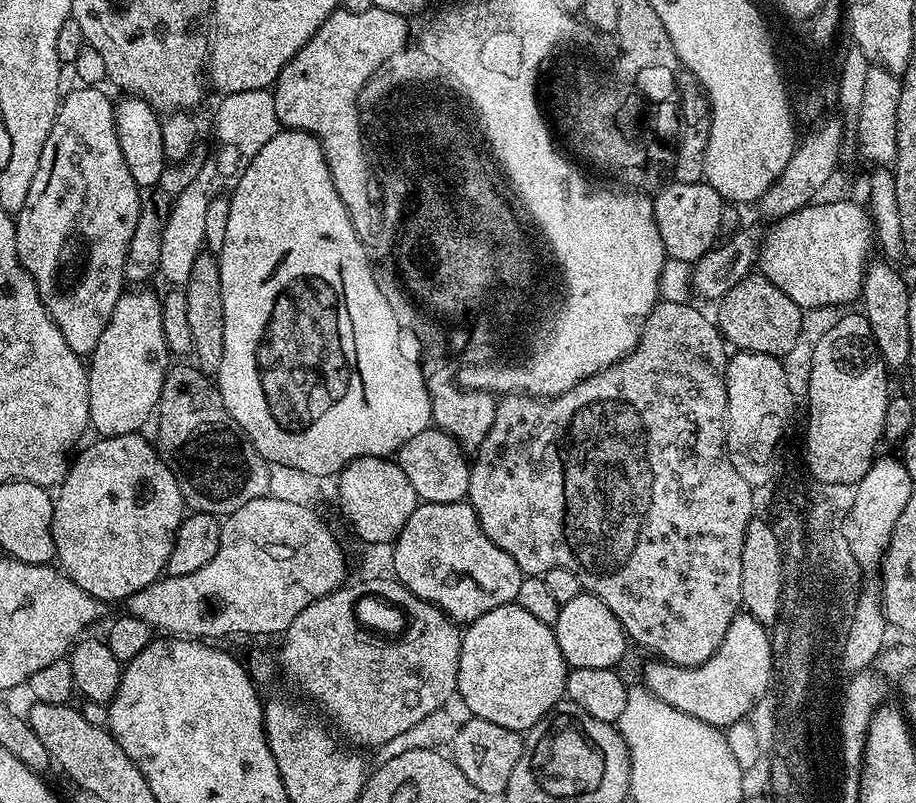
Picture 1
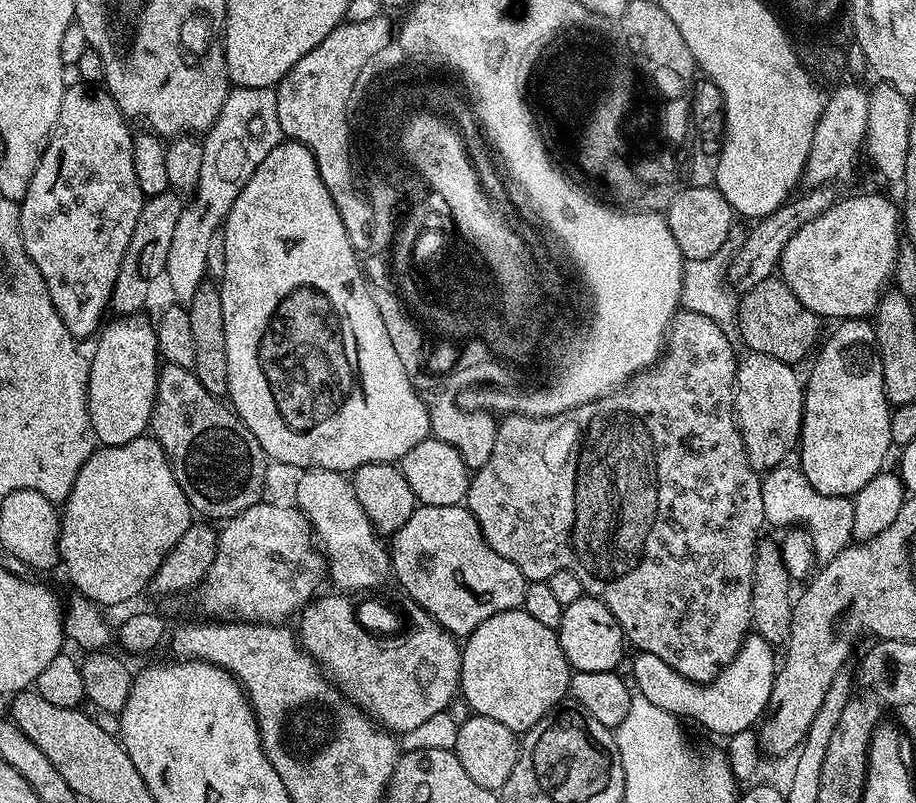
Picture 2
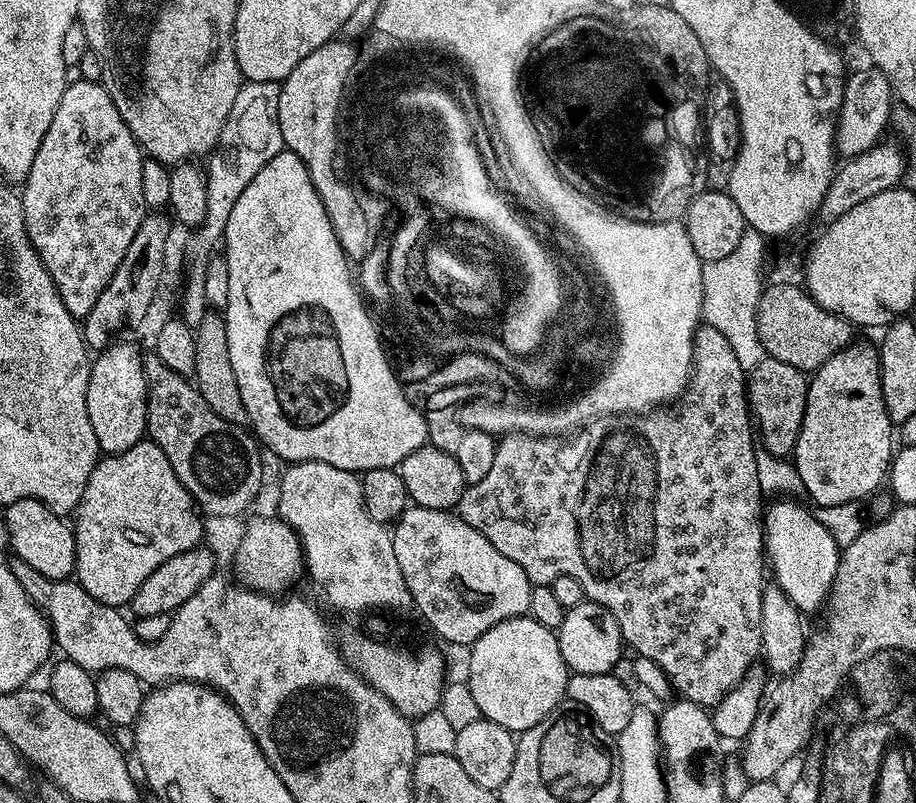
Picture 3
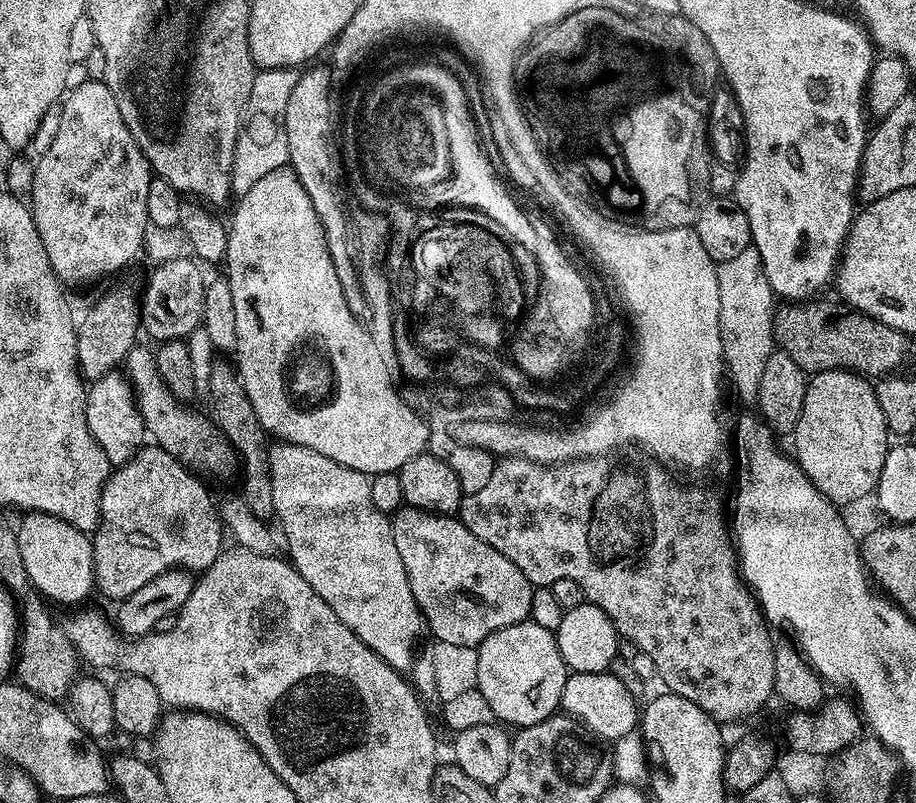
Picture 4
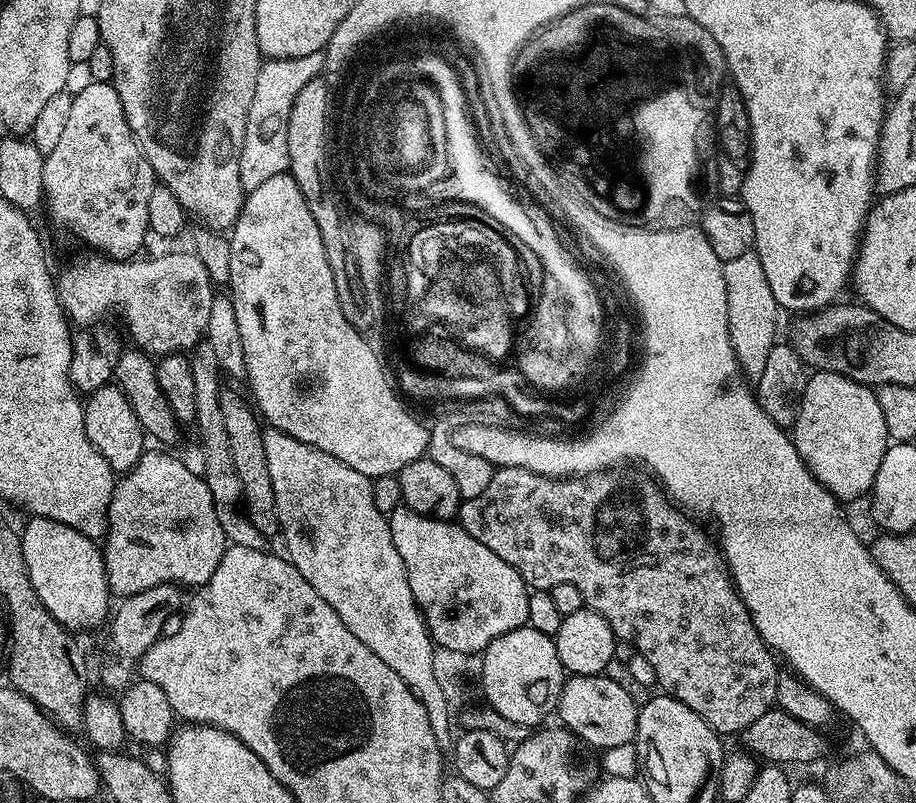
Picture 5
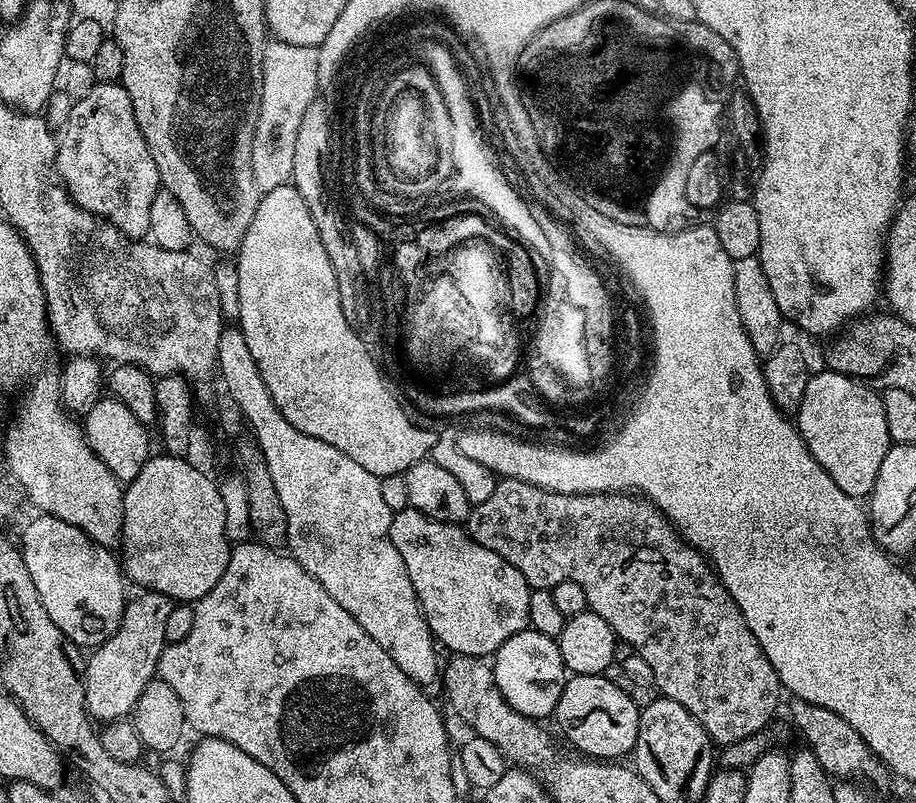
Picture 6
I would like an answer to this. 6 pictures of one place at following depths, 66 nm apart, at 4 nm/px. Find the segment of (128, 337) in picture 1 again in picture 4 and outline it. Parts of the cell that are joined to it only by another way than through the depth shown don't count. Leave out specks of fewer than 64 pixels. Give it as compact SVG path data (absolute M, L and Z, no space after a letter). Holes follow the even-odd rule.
M111 370L101 380L91 381L86 392L86 426L90 426L90 434L94 434L94 442L102 446L109 465L119 466L132 459L140 451L140 436L145 435L142 414L136 405L136 394L127 375Z

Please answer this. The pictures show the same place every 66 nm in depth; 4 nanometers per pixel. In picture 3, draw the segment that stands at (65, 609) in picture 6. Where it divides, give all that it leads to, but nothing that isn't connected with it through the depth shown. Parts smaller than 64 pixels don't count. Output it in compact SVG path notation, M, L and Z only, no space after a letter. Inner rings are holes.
M19 500L13 504L7 505L6 519L8 522L8 543L11 551L18 558L22 558L22 562L26 562L30 566L34 566L34 570L38 570L38 574L46 574L46 578L51 580L69 579L76 571L76 538L71 527L68 528L65 517L59 516L56 512L51 512L48 507L37 500Z

